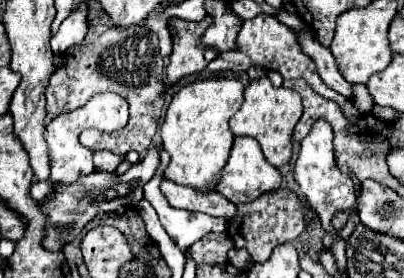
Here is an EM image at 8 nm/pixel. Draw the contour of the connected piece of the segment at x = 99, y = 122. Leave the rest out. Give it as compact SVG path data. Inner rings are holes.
M102 92L94 94L82 108L76 108L74 112L64 112L62 116L52 118L46 124L46 144L48 144L48 158L50 158L50 182L52 184L74 184L80 174L90 174L94 170L92 164L92 152L80 144L78 136L86 128L98 128L104 132L110 130L120 130L122 126L128 124L128 104L122 100L122 96L112 94L112 92Z

